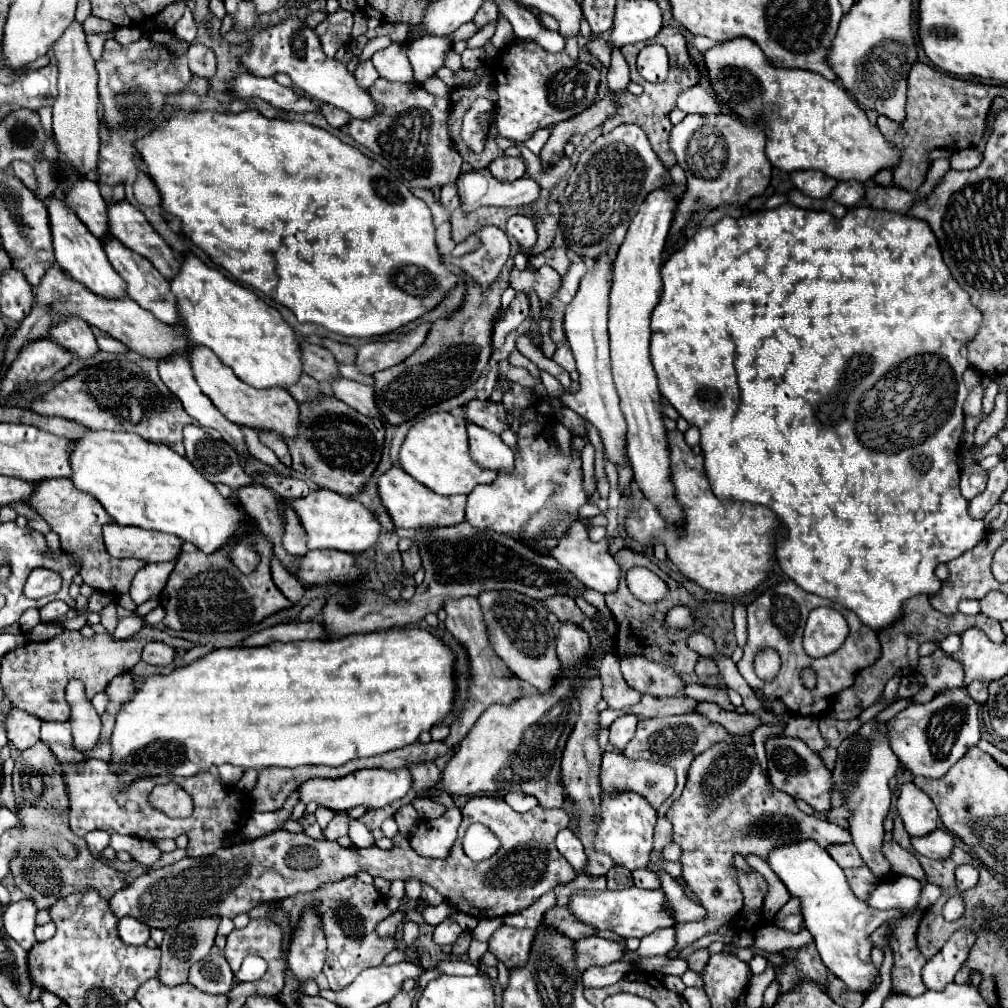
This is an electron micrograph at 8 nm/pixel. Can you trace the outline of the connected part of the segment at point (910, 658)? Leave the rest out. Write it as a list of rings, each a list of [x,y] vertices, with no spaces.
[[[916,597],[916,601],[908,601],[908,613],[904,615],[904,621],[900,621],[900,625],[892,625],[892,629],[884,629],[880,631],[880,643],[882,643],[882,657],[868,669],[862,669],[854,681],[852,687],[840,691],[834,699],[832,699],[832,705],[834,709],[830,709],[830,715],[834,719],[842,719],[842,721],[848,721],[848,719],[856,719],[860,715],[862,709],[870,707],[874,701],[880,699],[882,691],[884,691],[884,685],[888,683],[890,677],[894,675],[910,675],[912,671],[916,671],[918,667],[918,647],[920,643],[924,641],[932,641],[932,643],[940,643],[944,637],[956,633],[956,635],[962,635],[964,631],[968,629],[982,629],[990,641],[994,643],[1002,643],[1005,641],[1006,635],[1002,633],[1002,627],[998,621],[978,613],[978,615],[964,615],[964,613],[956,613],[956,615],[944,615],[940,611],[936,611],[930,601],[926,597]]]

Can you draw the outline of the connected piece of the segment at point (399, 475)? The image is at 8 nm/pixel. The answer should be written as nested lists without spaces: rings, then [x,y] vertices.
[[[396,465],[390,467],[384,475],[380,475],[378,495],[380,495],[380,501],[386,507],[386,511],[392,517],[396,527],[404,527],[404,529],[416,529],[416,527],[422,527],[422,525],[448,527],[448,525],[456,525],[456,523],[464,521],[466,497],[462,497],[462,495],[444,497],[444,495],[438,495],[438,493],[432,493],[430,489],[420,485],[416,479],[408,477],[408,473],[404,473]]]

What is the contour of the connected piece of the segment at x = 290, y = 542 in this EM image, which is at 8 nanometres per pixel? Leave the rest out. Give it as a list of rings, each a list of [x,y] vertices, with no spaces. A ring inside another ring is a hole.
[[[284,503],[286,509],[286,531],[284,531],[284,549],[290,555],[304,555],[308,553],[308,547],[304,543],[304,531],[300,529],[300,523],[296,521],[296,515],[292,515],[292,509],[288,509],[288,503]]]

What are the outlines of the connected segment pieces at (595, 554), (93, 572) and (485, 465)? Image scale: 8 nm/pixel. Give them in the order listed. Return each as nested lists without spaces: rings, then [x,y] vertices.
[[[580,519],[572,521],[572,525],[558,539],[558,545],[554,549],[548,549],[548,555],[554,557],[566,571],[570,571],[580,583],[584,583],[590,589],[596,589],[600,593],[608,593],[608,591],[616,589],[616,585],[618,585],[620,567],[616,565],[614,557],[610,555],[610,543],[608,543],[608,539],[600,539],[596,543],[590,541],[586,525]]]
[[[44,479],[36,483],[34,493],[26,499],[34,507],[36,513],[42,515],[42,519],[52,527],[52,531],[58,533],[62,549],[72,551],[82,559],[80,565],[80,575],[86,585],[90,585],[96,591],[106,591],[106,593],[128,593],[132,577],[146,565],[140,559],[114,559],[108,555],[104,541],[102,541],[102,525],[110,523],[112,519],[104,509],[100,509],[98,501],[92,501],[88,493],[80,493],[72,481],[68,479]]]
[[[470,423],[468,439],[470,439],[470,457],[482,469],[490,469],[496,473],[514,471],[514,451],[498,435]]]

